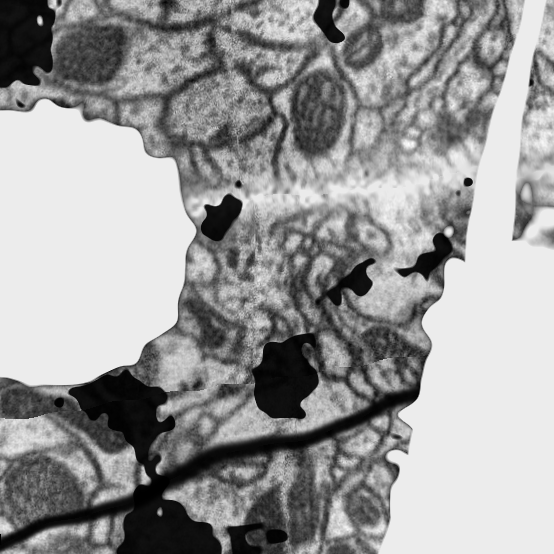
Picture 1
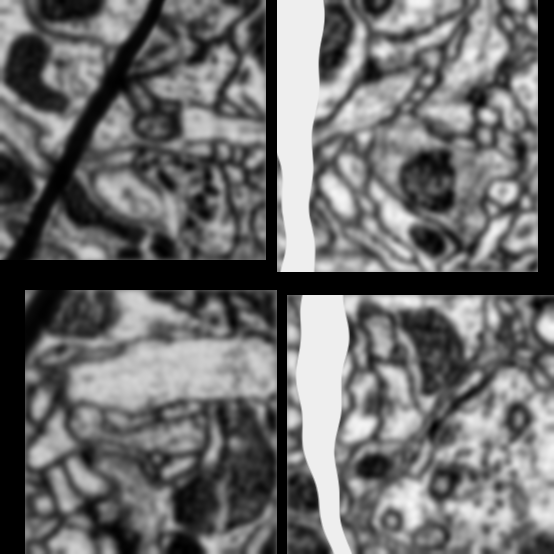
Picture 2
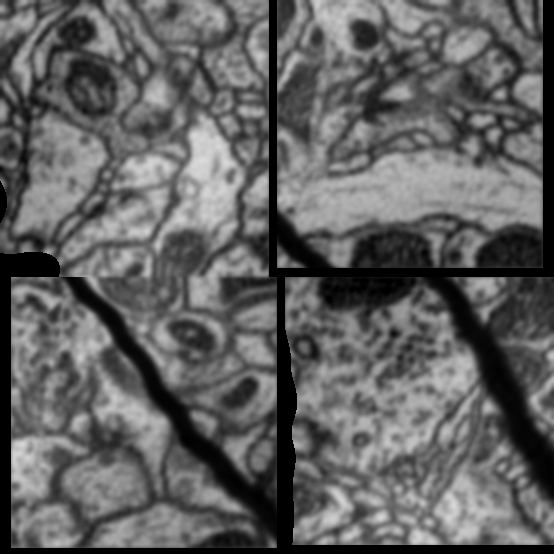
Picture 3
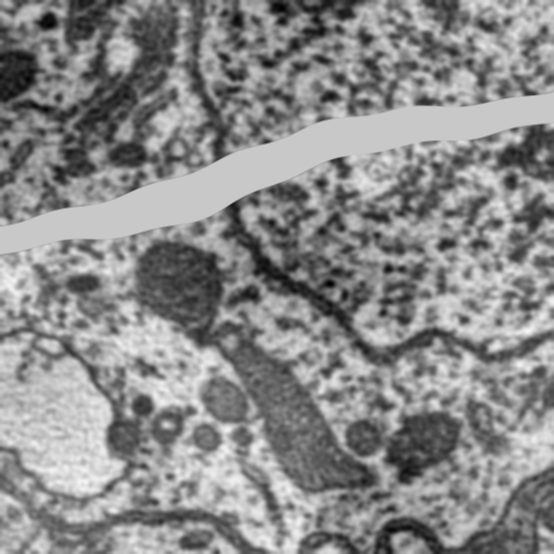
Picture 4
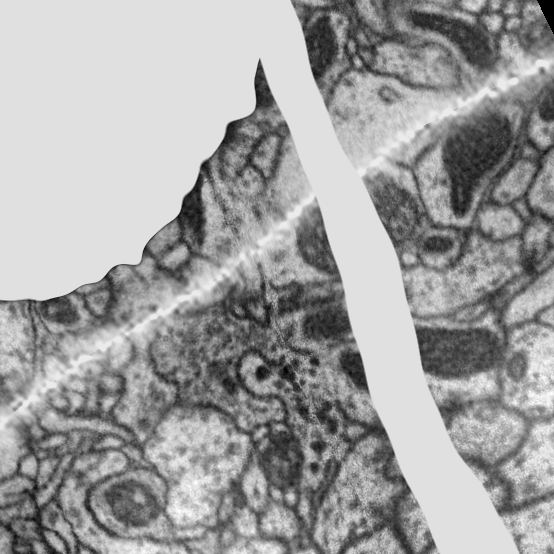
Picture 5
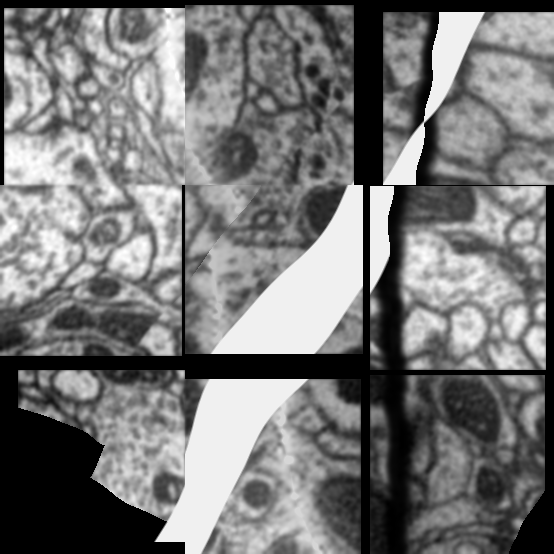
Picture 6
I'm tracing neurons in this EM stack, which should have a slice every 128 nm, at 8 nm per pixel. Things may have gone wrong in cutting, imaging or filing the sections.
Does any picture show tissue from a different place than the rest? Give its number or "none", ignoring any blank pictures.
4

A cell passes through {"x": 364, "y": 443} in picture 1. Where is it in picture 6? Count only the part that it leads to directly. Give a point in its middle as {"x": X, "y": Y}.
{"x": 131, "y": 260}

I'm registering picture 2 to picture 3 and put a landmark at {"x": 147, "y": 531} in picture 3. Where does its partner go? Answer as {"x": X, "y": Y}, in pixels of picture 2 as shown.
{"x": 113, "y": 29}

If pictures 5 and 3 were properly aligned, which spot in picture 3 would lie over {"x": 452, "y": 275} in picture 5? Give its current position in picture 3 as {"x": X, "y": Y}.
{"x": 162, "y": 358}

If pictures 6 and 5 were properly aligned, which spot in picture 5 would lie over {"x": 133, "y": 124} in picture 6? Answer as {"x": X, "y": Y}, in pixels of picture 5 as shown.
{"x": 106, "y": 407}

